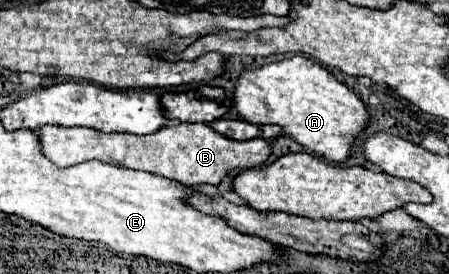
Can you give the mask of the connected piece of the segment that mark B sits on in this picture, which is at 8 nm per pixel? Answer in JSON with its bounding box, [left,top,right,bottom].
[38,124,272,186]

